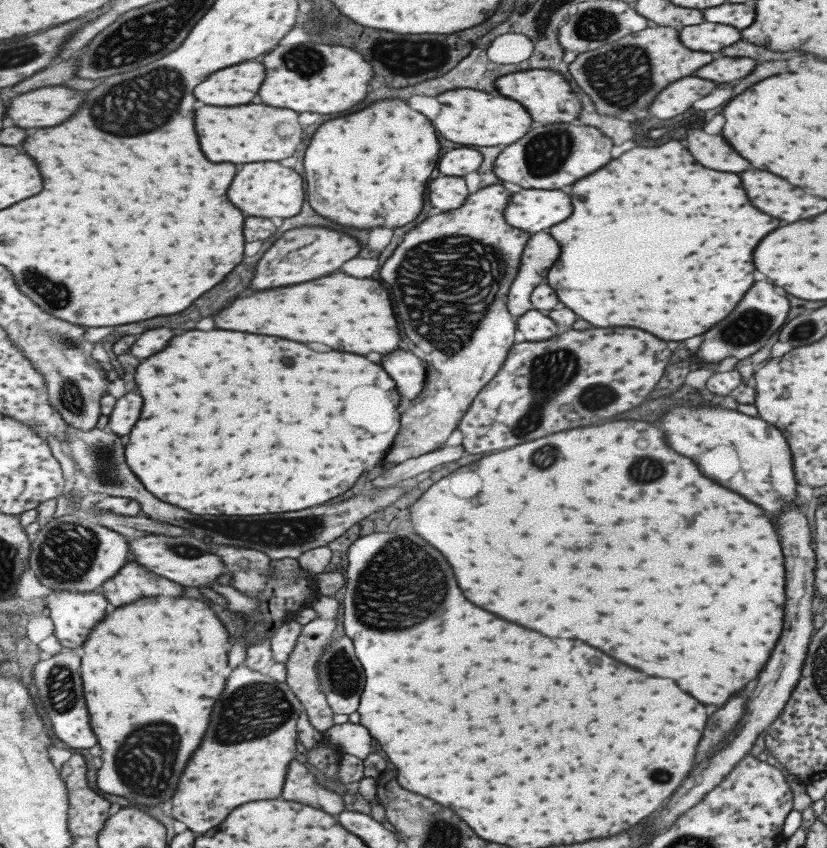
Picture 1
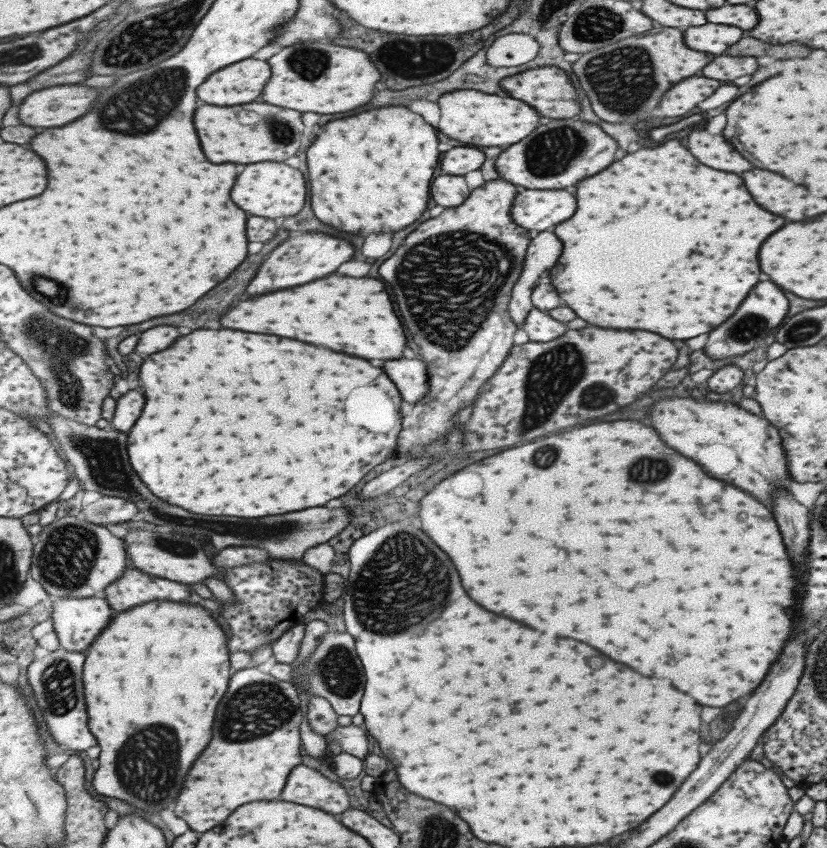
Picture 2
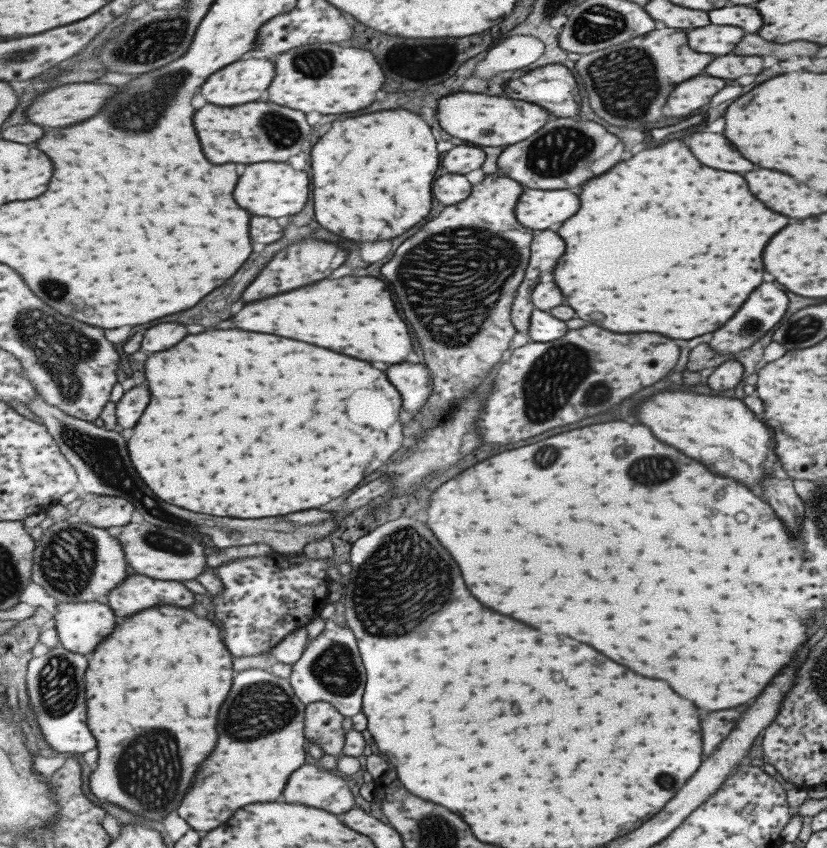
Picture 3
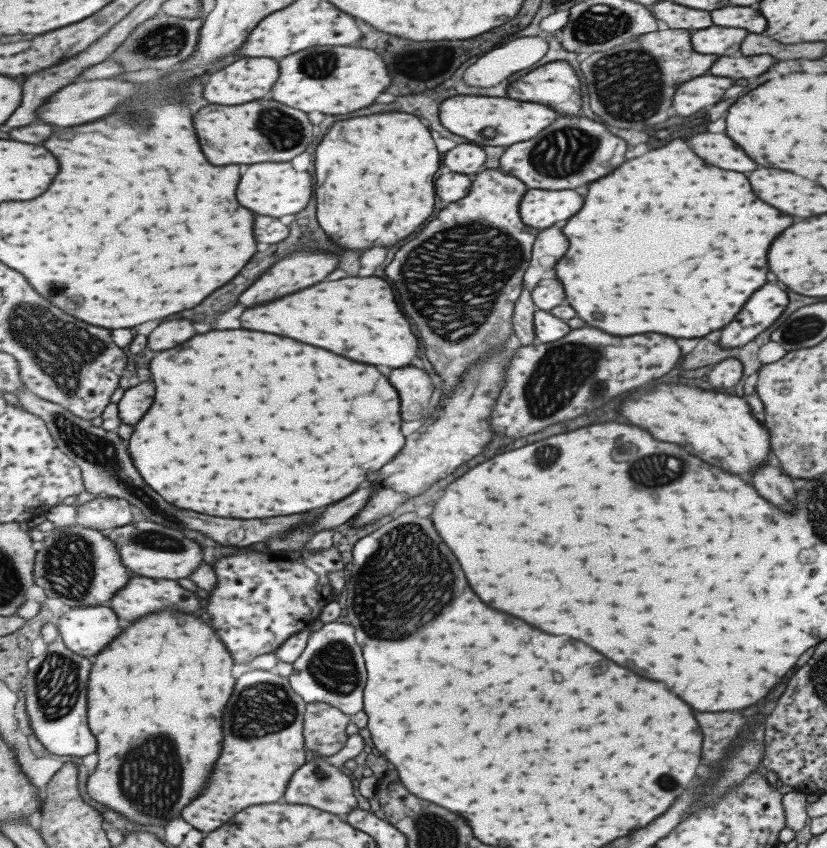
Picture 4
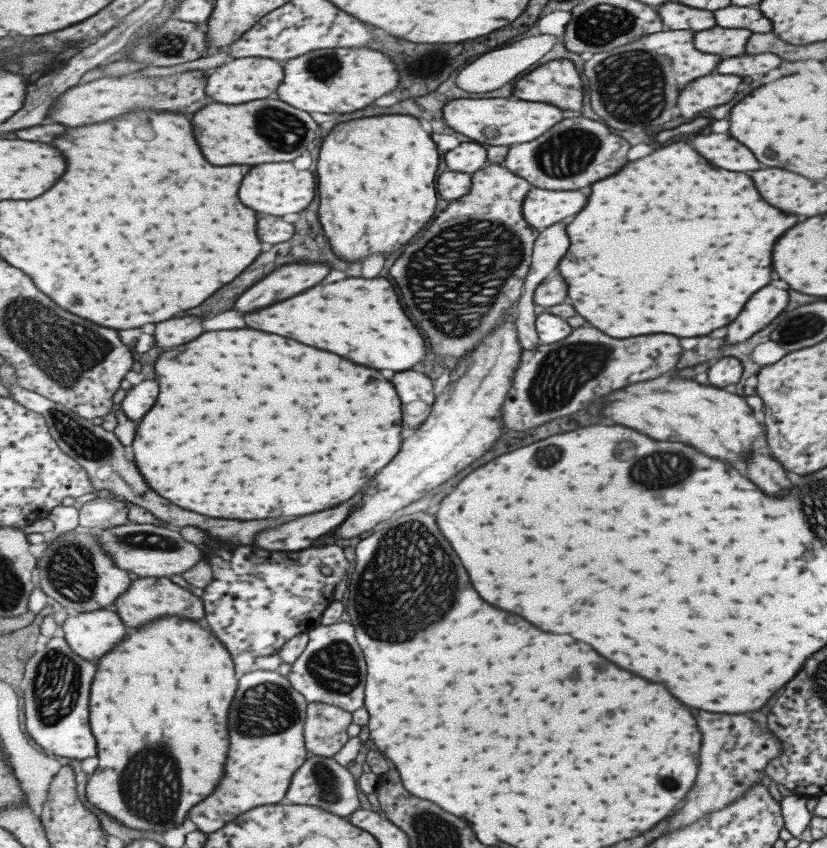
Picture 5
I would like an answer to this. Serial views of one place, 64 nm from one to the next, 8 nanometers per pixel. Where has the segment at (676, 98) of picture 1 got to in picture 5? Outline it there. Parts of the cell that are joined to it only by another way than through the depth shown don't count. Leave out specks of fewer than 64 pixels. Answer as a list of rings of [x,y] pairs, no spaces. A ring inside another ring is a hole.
[[[709,74],[709,76],[697,78],[689,82],[689,86],[685,86],[685,90],[681,90],[681,94],[677,96],[679,114],[685,118],[695,118],[703,110],[721,106],[735,96],[739,84],[741,84],[741,78],[729,76],[729,74],[727,76]]]

